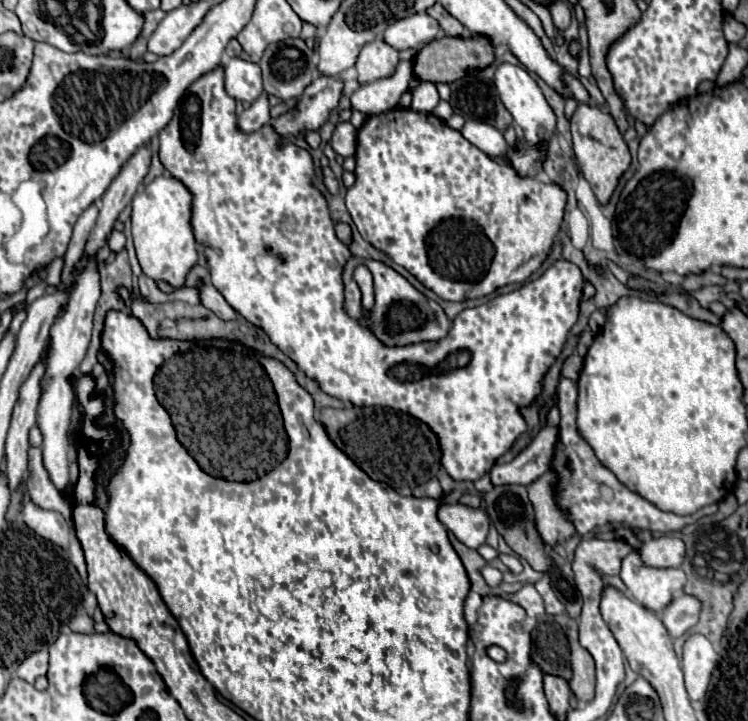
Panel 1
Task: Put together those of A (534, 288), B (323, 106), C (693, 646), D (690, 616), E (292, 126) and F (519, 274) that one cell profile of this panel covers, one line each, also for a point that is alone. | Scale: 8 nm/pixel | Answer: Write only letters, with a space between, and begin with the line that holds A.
A
B E
C
D
F

